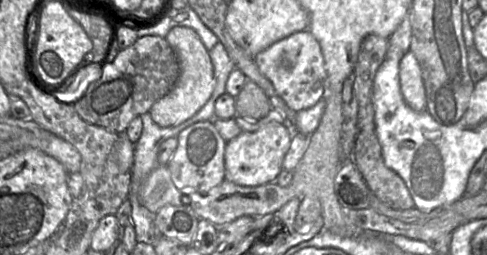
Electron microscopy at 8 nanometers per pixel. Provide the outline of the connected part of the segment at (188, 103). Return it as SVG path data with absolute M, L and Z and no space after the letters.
M173 27L166 40L177 56L180 75L171 91L156 101L149 110L153 121L162 128L177 126L195 115L210 99L216 85L209 52L192 28Z

